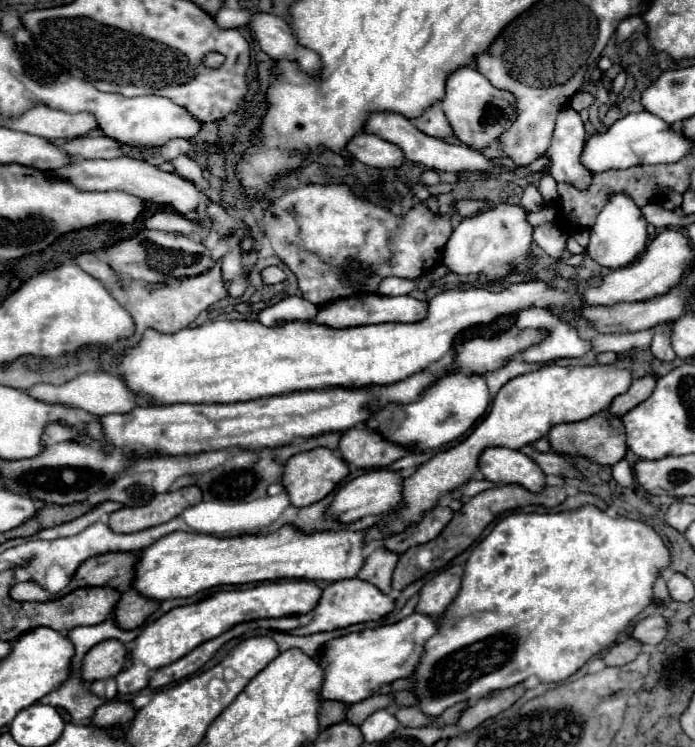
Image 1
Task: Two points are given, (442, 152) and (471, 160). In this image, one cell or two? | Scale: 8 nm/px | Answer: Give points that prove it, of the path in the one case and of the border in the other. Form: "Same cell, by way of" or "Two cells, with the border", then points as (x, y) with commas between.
Same cell, by way of (454, 159)

